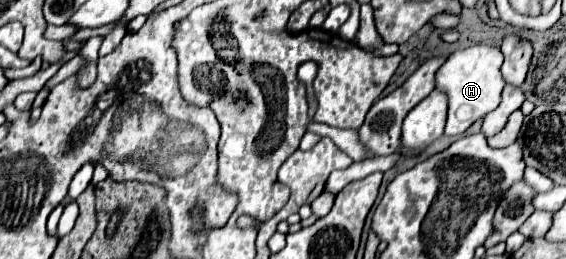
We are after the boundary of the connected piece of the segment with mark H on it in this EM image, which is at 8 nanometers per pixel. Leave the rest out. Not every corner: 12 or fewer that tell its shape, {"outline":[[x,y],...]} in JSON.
{"outline":[[477,44],[439,68],[445,134],[463,134],[501,102],[503,54]]}

